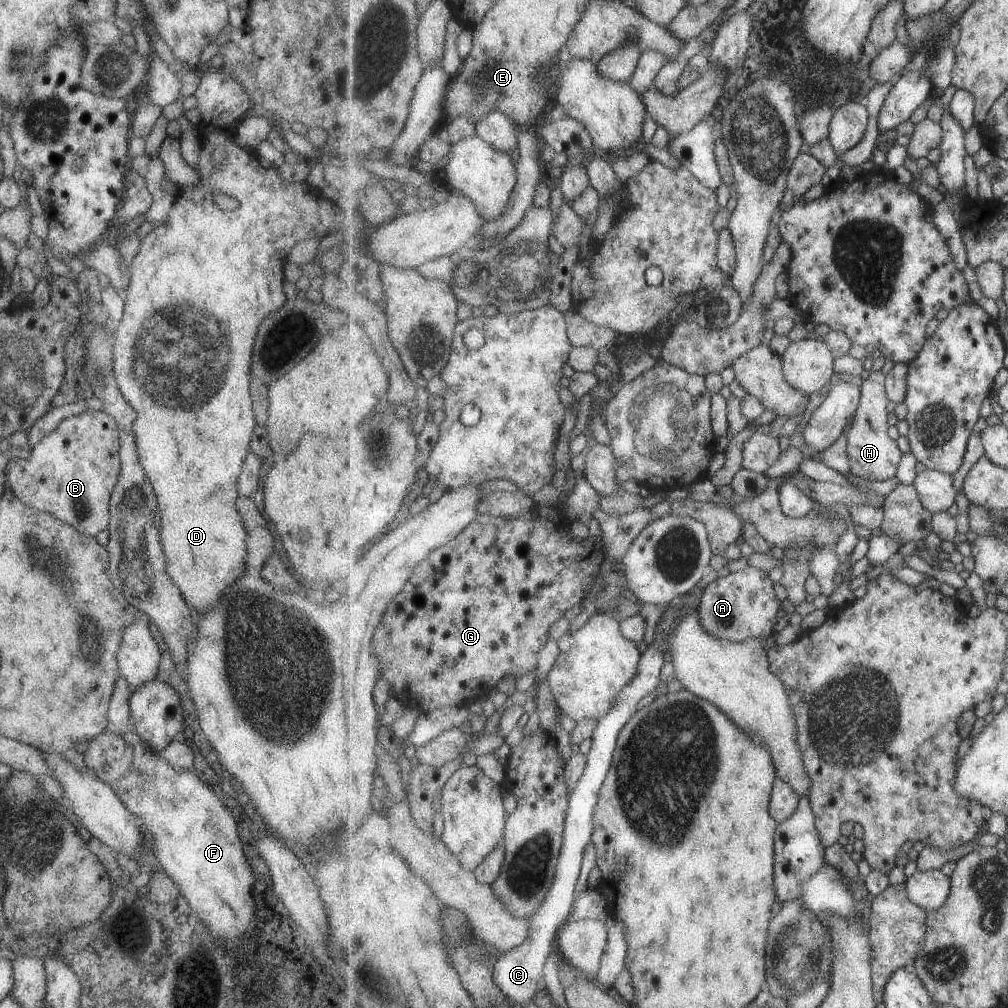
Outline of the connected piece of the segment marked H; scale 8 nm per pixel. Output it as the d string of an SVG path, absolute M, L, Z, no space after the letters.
M872 371L861 384L862 397L856 416L847 434L846 452L851 472L872 481L882 481L897 476L903 452L897 442L889 436L887 412L889 412L889 395L886 389L886 375L881 371Z

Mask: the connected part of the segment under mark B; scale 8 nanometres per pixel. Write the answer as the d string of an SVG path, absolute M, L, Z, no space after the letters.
M87 410L64 418L49 434L30 448L28 459L13 459L5 467L8 487L25 506L50 514L57 521L72 526L77 532L94 537L108 525L111 491L120 473L118 426L105 411Z

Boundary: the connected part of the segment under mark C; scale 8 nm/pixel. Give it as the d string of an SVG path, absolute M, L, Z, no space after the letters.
M703 591L685 593L674 598L672 605L667 604L655 628L654 639L642 653L640 669L633 682L627 685L618 694L614 706L602 716L592 733L591 749L587 754L588 761L583 776L570 796L566 829L564 832L564 845L558 864L558 871L545 902L530 920L530 934L525 942L517 948L507 951L493 966L492 975L495 984L514 1003L529 1004L541 987L541 978L547 958L555 946L556 936L562 926L568 922L568 916L574 910L577 898L576 888L579 880L579 872L582 870L582 862L586 854L586 848L591 842L595 827L593 815L597 803L600 801L600 790L609 774L615 747L621 729L629 722L629 719L637 712L637 706L641 698L645 698L650 692L654 692L659 686L660 674L665 664L665 651L671 650L668 637L677 630L680 621L688 611L693 611L698 603L702 602Z

